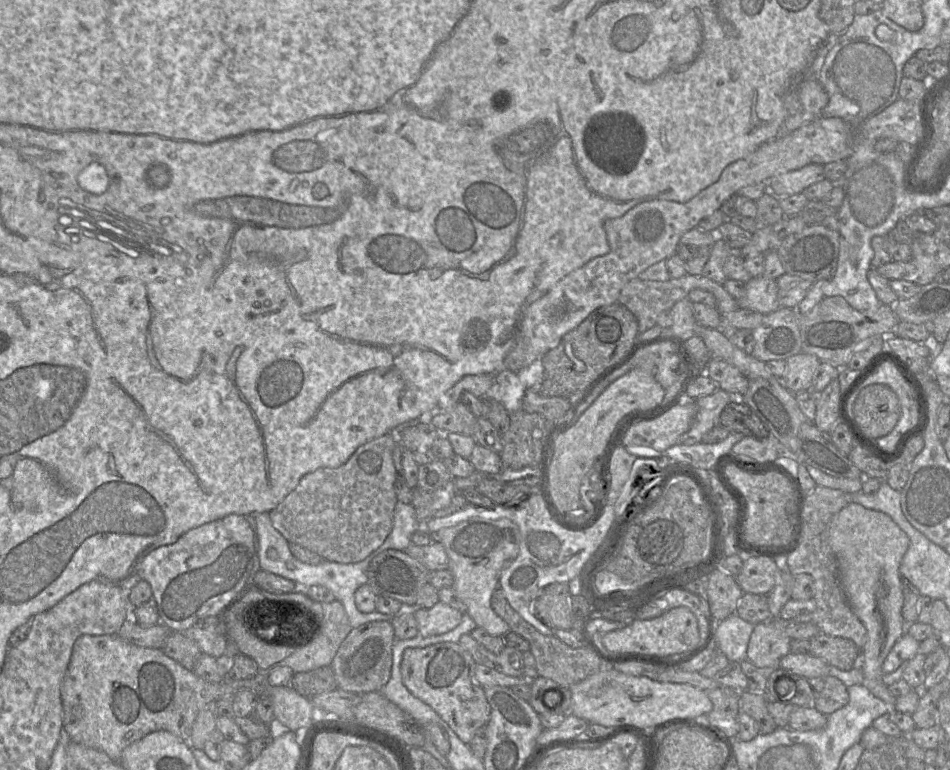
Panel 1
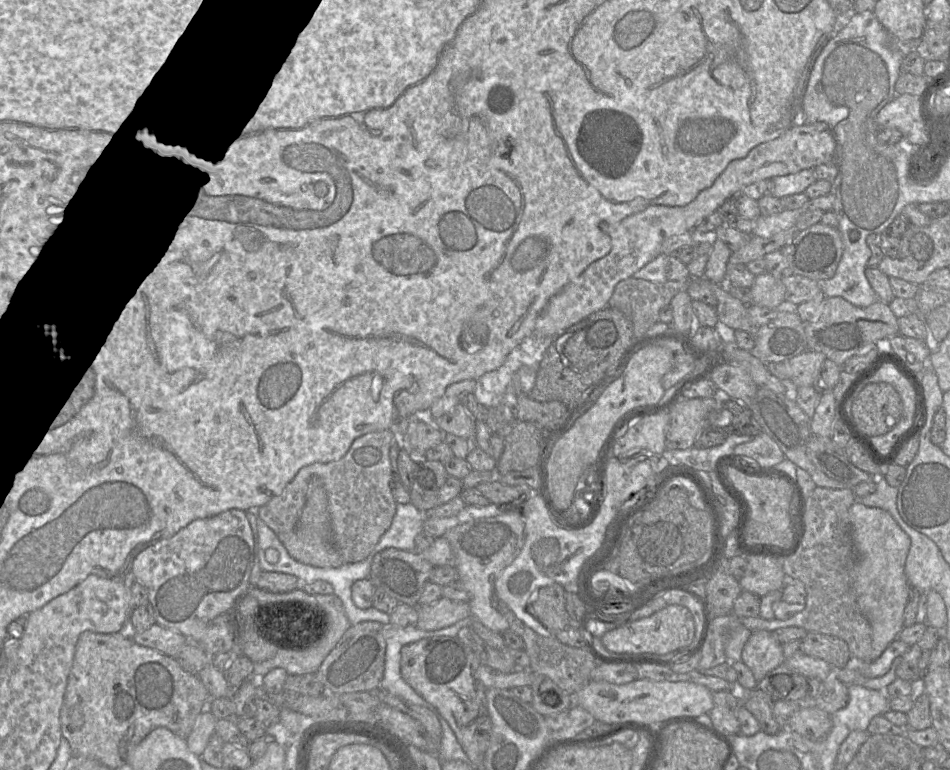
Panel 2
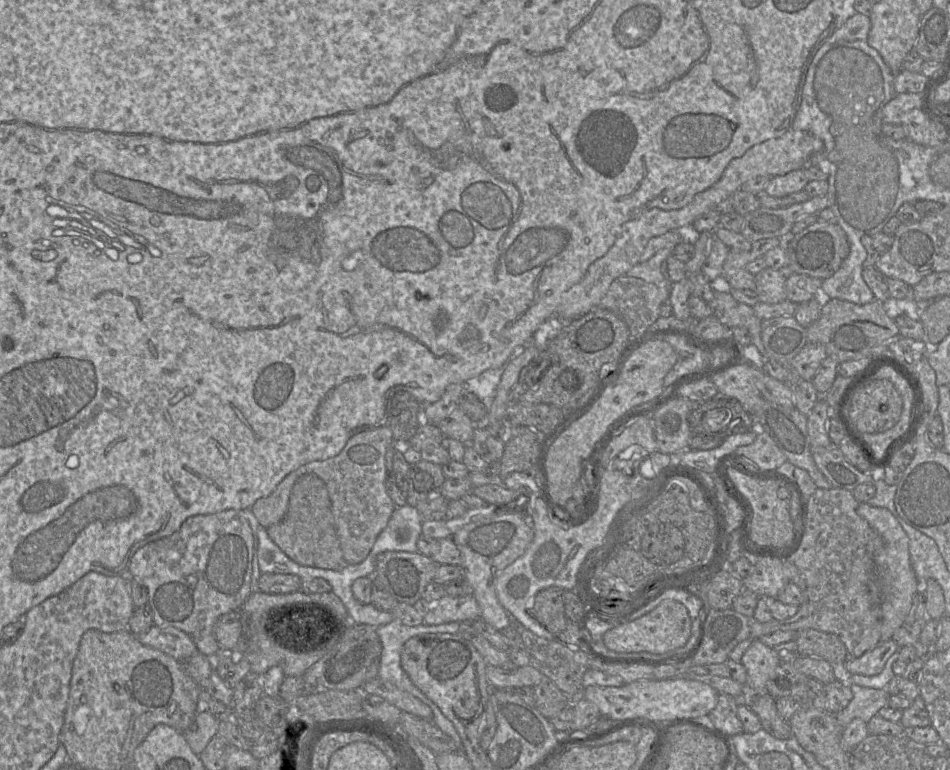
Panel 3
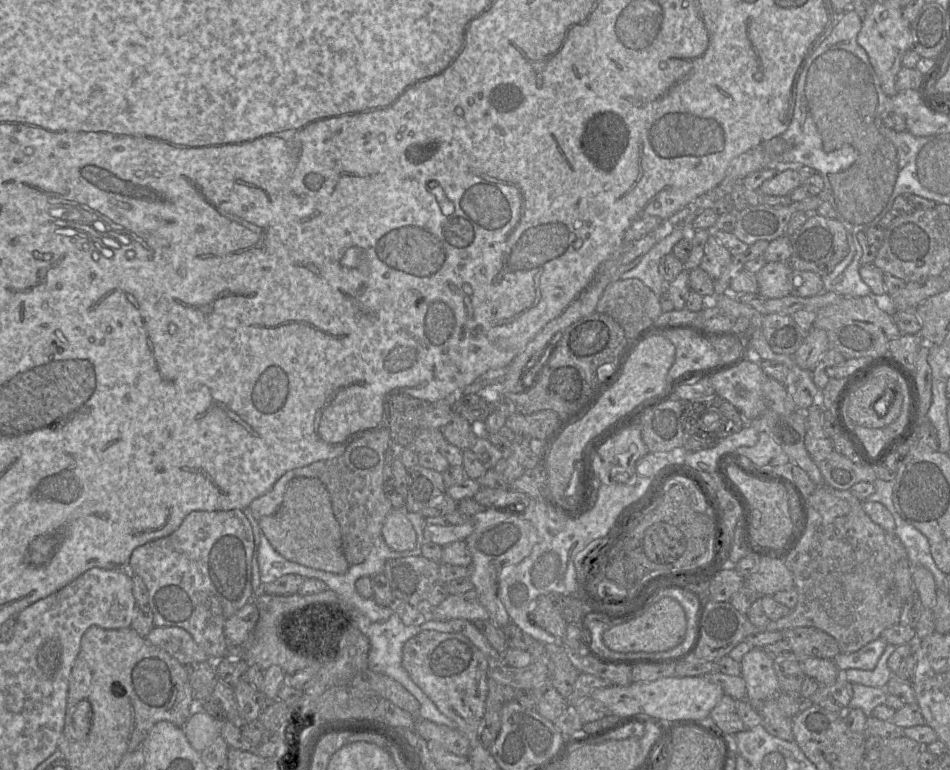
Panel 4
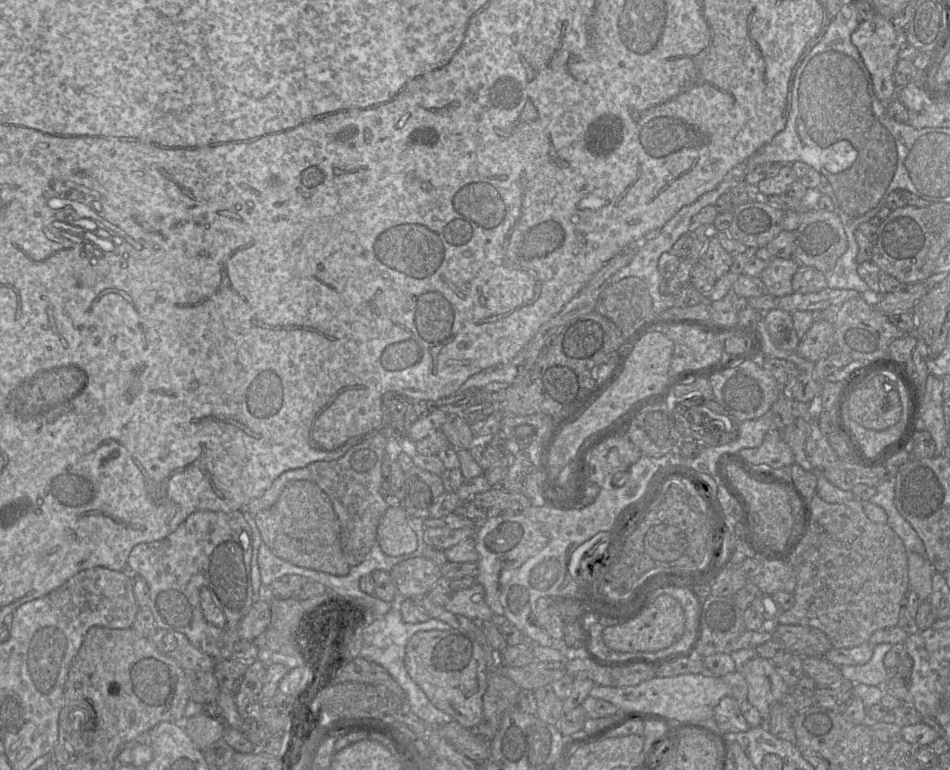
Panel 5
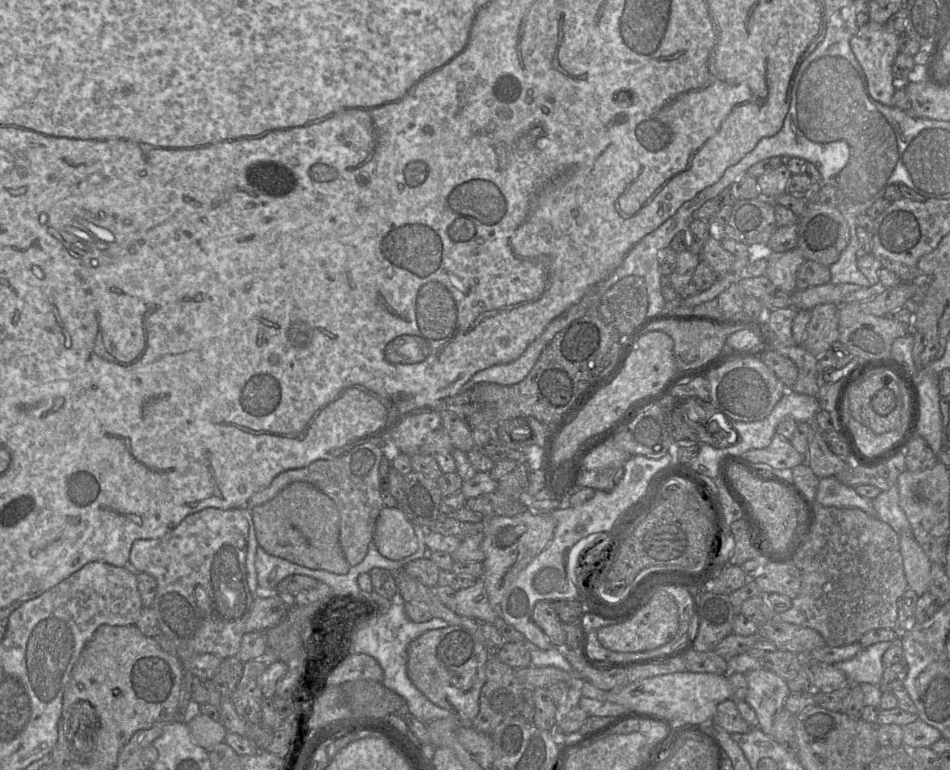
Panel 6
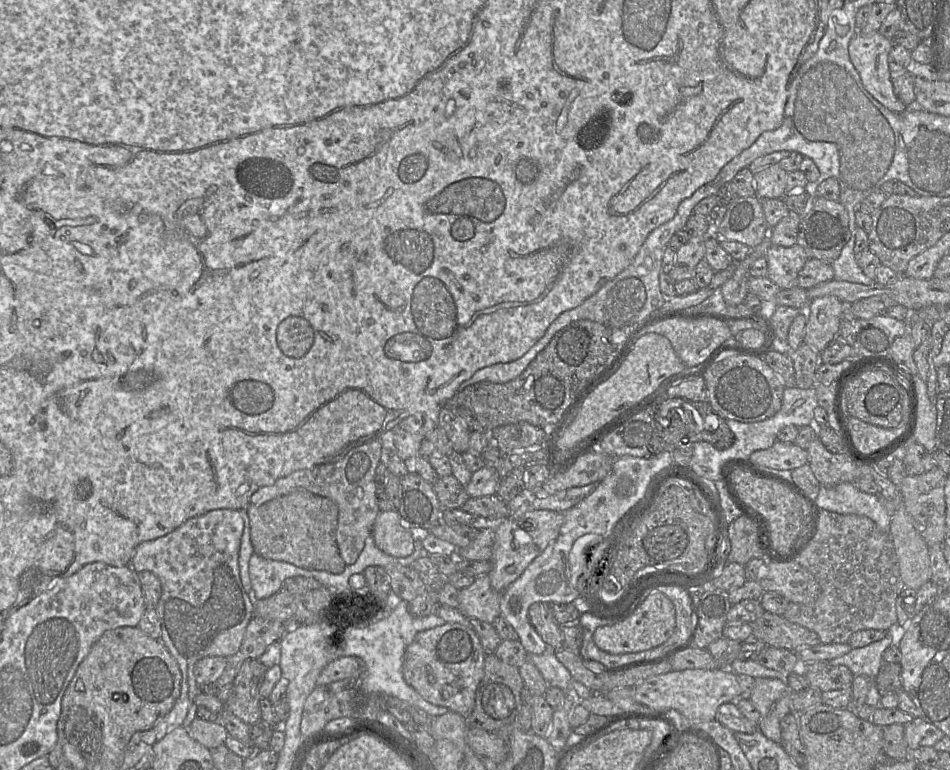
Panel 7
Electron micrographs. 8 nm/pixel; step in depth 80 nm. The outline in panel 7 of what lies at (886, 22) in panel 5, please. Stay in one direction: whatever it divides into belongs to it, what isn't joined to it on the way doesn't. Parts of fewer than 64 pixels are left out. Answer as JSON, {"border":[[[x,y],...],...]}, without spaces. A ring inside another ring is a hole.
{"border":[[[878,31],[869,35],[857,33],[848,46],[849,58],[858,71],[865,89],[888,110],[901,113],[908,107],[894,93],[888,55],[893,42]]]}

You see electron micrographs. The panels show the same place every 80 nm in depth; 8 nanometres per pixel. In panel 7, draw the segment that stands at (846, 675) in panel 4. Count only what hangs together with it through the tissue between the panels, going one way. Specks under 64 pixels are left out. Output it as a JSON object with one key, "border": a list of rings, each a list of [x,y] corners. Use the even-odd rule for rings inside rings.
{"border":[[[896,622],[890,627],[883,639],[861,648],[853,648],[845,655],[821,662],[827,662],[832,666],[846,666],[854,676],[863,675],[874,681],[883,663],[883,652],[892,644],[897,644],[895,632],[898,632],[899,641],[905,630],[906,625],[902,627]]]}

